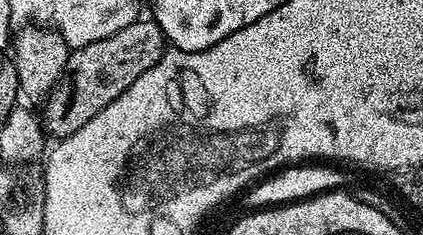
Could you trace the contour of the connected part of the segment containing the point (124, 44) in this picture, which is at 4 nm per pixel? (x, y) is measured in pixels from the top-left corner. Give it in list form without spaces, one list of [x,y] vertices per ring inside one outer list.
[[[137,18],[136,22],[126,25],[126,29],[102,41],[75,48],[69,54],[66,75],[67,78],[72,78],[72,87],[67,81],[57,83],[42,103],[42,127],[51,138],[53,135],[53,140],[65,139],[82,129],[82,125],[86,125],[90,117],[102,113],[102,109],[106,109],[110,101],[122,97],[122,93],[126,93],[126,89],[138,77],[142,77],[146,69],[158,65],[166,50],[166,40],[155,18],[147,18]]]

